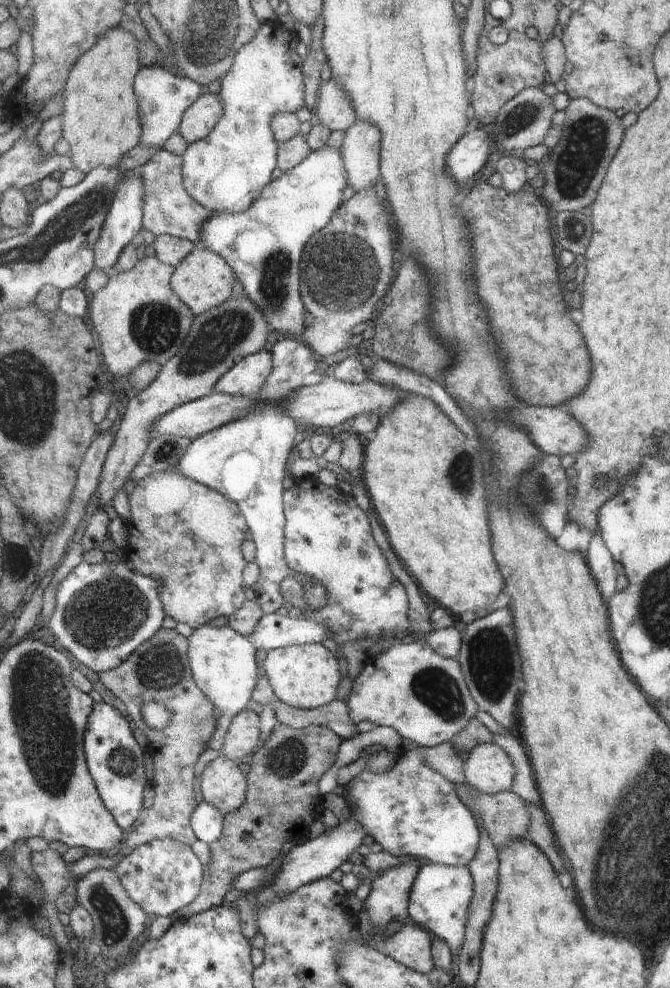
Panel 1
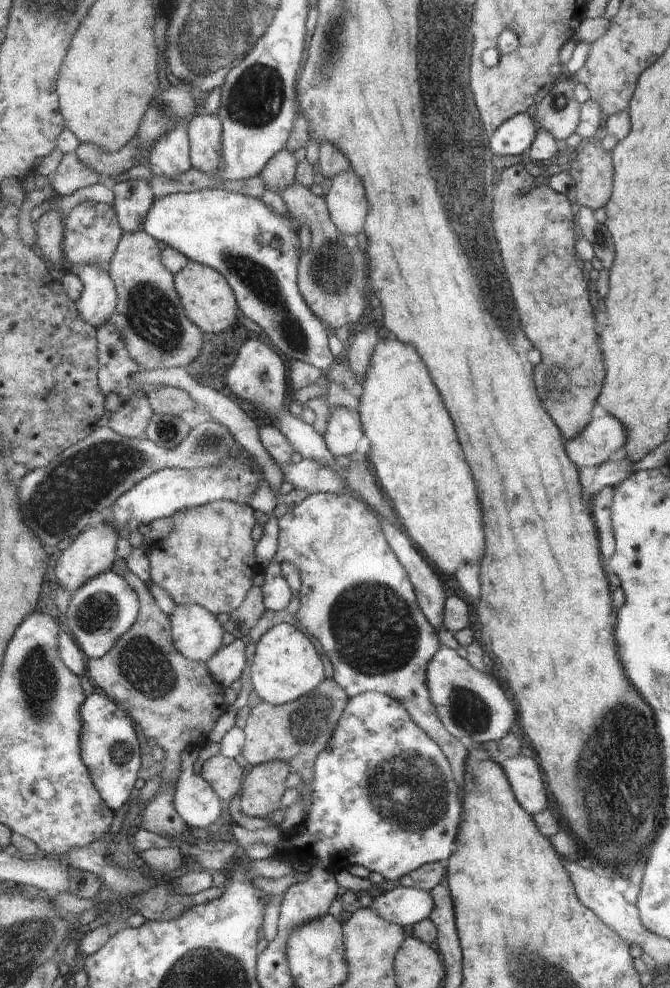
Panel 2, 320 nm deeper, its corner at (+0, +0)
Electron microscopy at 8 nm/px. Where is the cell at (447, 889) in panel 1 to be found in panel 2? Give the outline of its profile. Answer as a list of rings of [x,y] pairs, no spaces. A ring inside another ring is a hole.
[[[400,886],[376,897],[371,907],[379,917],[404,927],[414,926],[422,919],[429,918],[434,901],[429,891]]]

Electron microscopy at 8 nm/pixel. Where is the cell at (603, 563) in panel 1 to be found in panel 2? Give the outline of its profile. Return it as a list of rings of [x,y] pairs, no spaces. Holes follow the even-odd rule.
[[[605,486],[594,494],[592,498],[592,516],[598,528],[598,538],[600,538],[600,552],[608,560],[614,554],[614,533],[611,521],[611,506],[613,503],[614,487]]]

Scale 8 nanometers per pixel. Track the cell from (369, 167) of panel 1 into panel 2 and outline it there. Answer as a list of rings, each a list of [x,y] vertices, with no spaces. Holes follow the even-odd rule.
[[[346,172],[332,179],[332,186],[325,195],[330,218],[342,234],[356,237],[364,230],[364,220],[368,212],[368,202],[360,180]]]

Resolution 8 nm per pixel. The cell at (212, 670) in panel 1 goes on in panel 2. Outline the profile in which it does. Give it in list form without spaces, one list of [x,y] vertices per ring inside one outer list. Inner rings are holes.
[[[186,603],[176,605],[172,619],[172,639],[176,647],[191,661],[209,661],[221,648],[224,627],[203,606]]]

